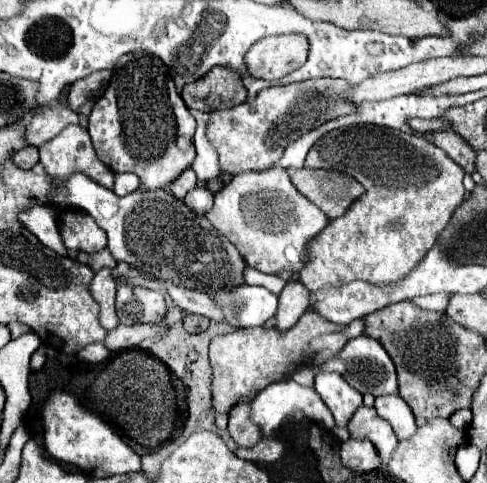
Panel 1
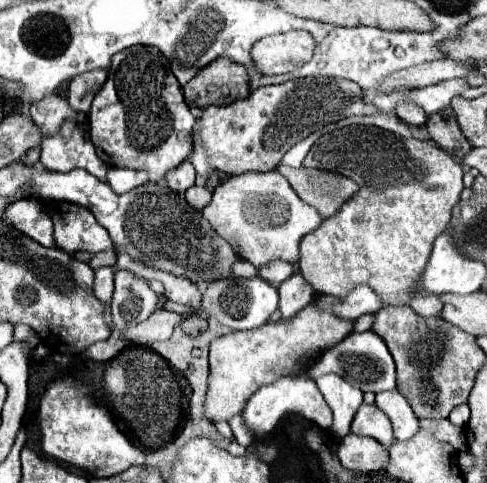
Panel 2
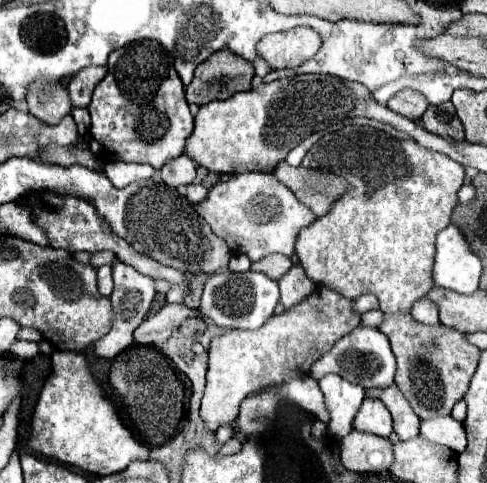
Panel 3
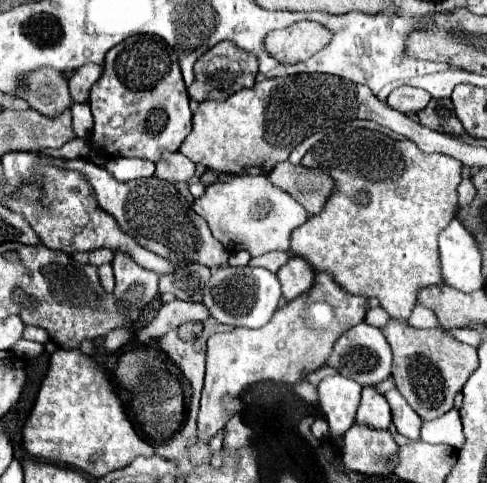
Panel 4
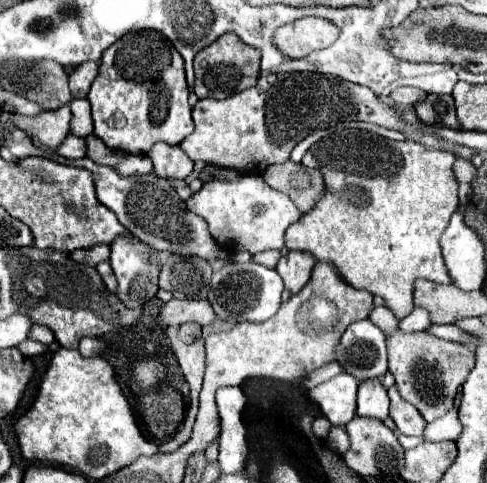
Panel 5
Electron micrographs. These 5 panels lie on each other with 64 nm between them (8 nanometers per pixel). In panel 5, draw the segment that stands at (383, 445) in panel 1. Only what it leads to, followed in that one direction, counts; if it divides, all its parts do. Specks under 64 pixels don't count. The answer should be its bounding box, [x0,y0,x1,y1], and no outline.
[358,380,388,418]

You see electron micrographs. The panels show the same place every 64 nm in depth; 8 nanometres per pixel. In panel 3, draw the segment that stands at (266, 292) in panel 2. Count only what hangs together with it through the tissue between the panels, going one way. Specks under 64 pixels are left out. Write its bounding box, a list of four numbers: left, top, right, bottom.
[200,272,280,330]

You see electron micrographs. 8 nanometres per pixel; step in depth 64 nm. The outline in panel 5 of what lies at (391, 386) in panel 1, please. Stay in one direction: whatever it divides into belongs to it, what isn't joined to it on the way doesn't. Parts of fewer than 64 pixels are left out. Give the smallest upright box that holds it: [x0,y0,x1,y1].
[336,320,388,380]

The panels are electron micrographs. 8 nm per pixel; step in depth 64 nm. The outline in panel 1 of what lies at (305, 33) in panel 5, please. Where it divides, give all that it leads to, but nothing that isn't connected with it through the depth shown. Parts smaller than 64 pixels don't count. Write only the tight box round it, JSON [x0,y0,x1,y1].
[246,34,308,80]

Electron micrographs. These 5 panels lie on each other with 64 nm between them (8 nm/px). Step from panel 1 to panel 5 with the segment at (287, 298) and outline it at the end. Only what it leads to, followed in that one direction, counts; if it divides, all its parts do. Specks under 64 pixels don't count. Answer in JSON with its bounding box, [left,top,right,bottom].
[276,252,316,294]

